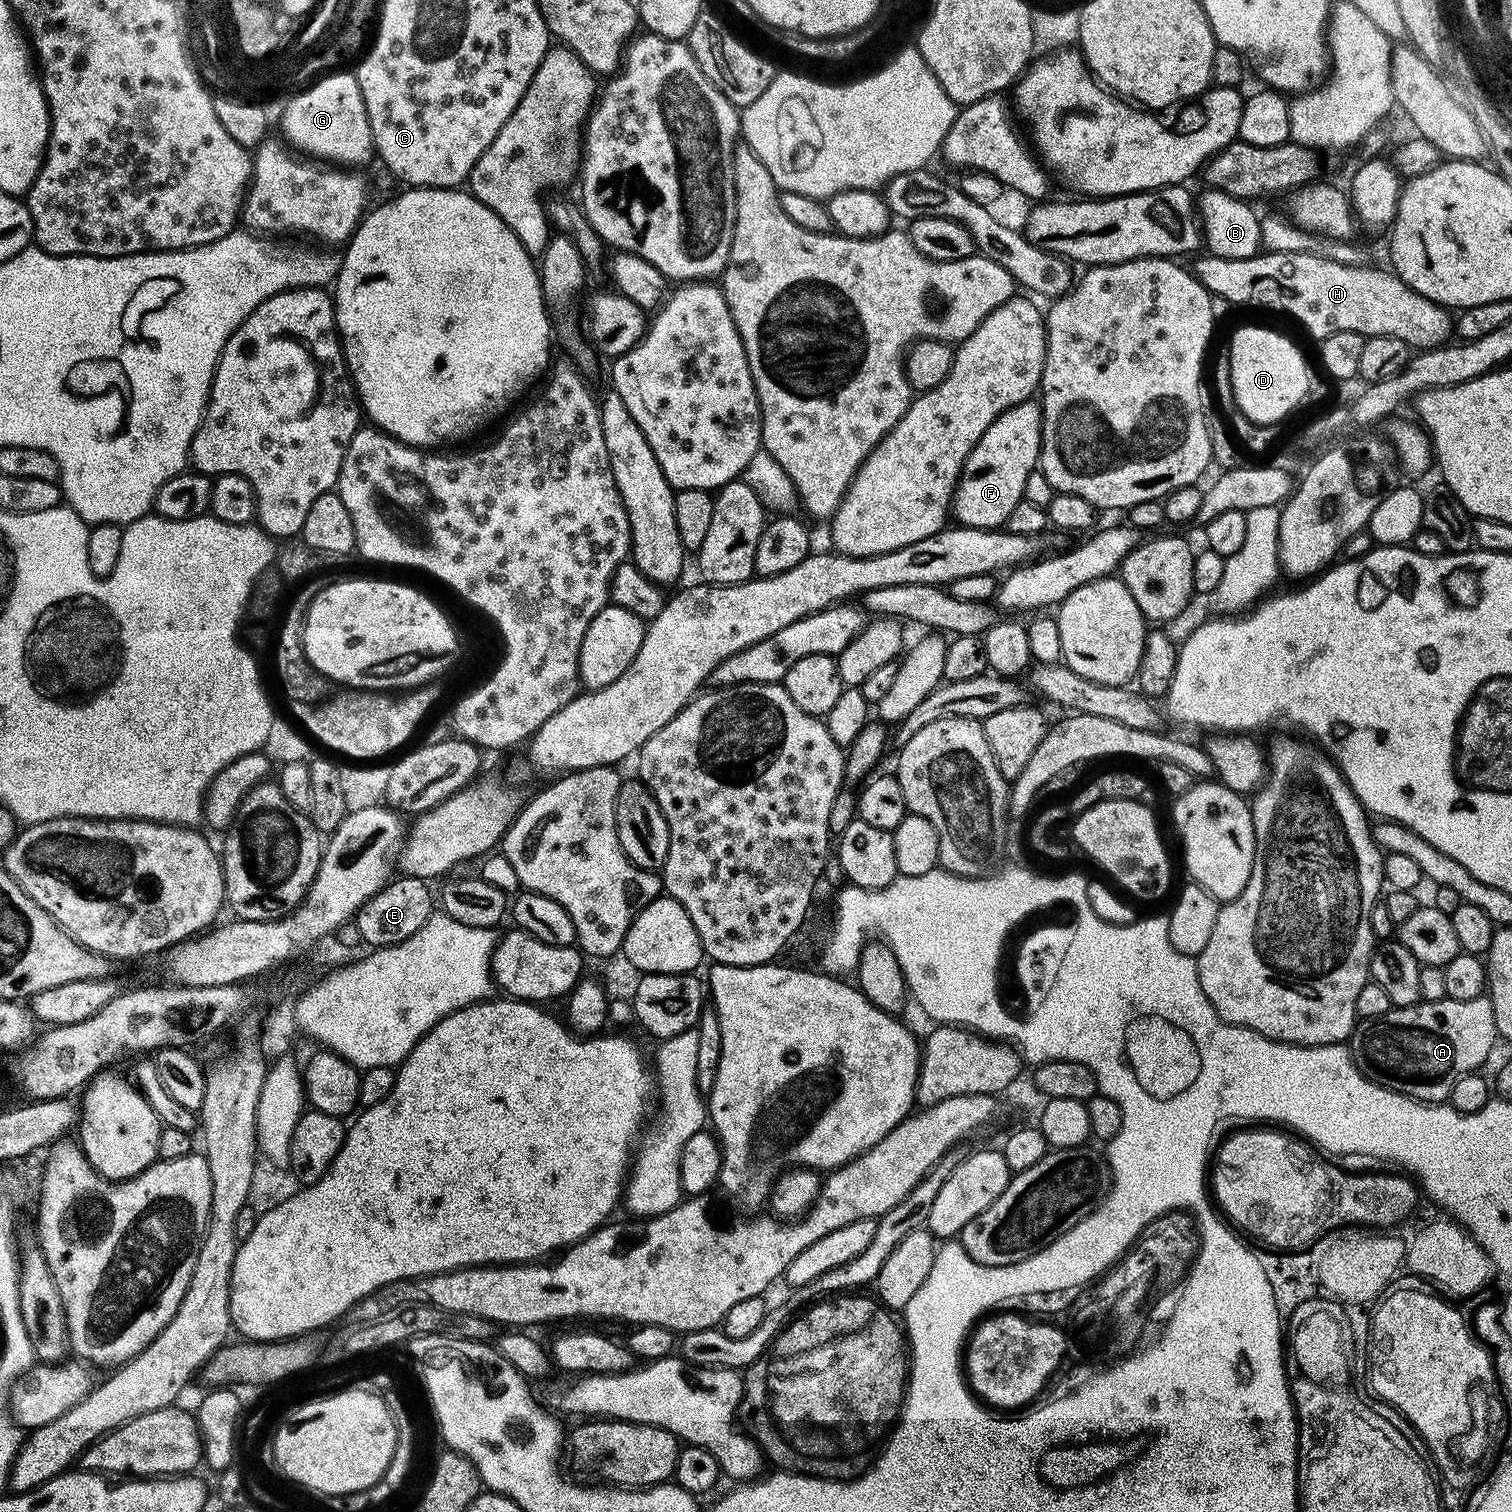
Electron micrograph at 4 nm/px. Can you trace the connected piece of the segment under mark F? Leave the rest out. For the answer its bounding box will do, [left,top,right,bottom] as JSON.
[951,398,1043,530]

